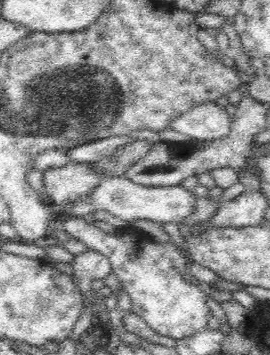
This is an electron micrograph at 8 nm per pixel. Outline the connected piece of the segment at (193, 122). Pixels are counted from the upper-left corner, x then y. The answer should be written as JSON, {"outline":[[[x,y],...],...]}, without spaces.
{"outline":[[[208,102],[191,107],[186,113],[176,117],[171,128],[188,135],[192,140],[211,142],[219,140],[231,130],[233,120],[224,106]]]}

